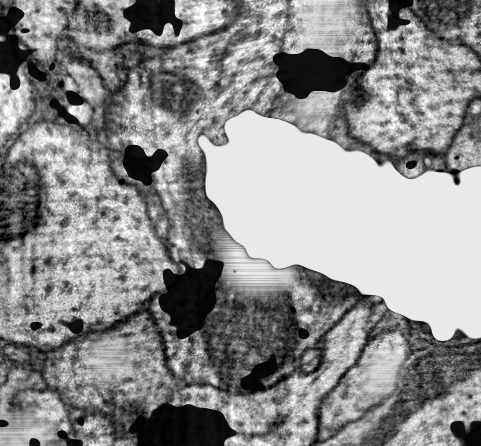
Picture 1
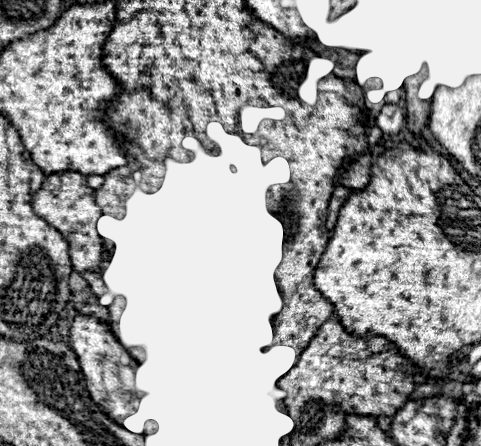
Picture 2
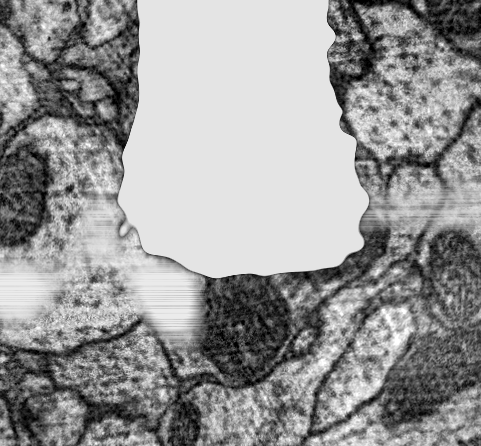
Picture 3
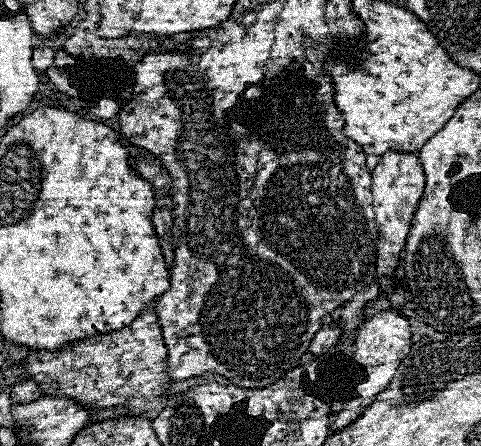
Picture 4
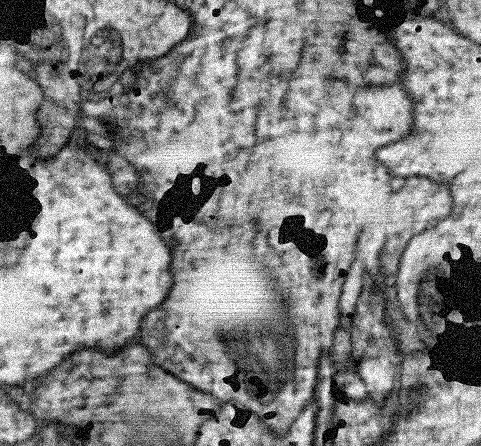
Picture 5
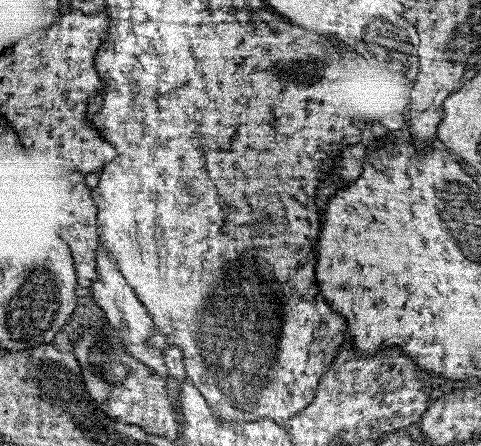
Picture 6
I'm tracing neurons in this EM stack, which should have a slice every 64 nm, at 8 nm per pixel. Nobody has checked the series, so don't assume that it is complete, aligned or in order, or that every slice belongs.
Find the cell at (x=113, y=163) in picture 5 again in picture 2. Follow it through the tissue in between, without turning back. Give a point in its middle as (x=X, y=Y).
(x=357, y=176)

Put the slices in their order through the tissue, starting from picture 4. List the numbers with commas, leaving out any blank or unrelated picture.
4, 3, 1, 2, 6, 5

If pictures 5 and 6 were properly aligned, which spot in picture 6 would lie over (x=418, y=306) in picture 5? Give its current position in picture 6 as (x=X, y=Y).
(x=52, y=316)

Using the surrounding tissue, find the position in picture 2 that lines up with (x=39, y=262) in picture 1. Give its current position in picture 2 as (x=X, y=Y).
(x=438, y=264)

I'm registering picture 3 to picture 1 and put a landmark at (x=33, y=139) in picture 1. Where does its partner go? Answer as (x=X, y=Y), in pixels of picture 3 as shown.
(x=37, y=137)

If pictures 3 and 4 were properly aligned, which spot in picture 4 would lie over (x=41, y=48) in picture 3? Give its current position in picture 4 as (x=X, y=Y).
(x=47, y=32)

